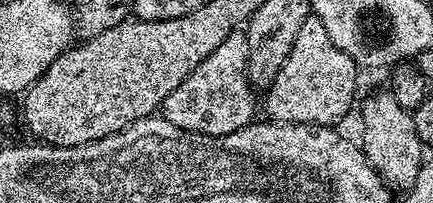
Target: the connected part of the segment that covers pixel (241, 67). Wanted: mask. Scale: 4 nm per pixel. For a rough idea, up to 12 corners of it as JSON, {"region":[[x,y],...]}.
{"region":[[245,31],[162,103],[162,119],[227,136],[255,123]]}

